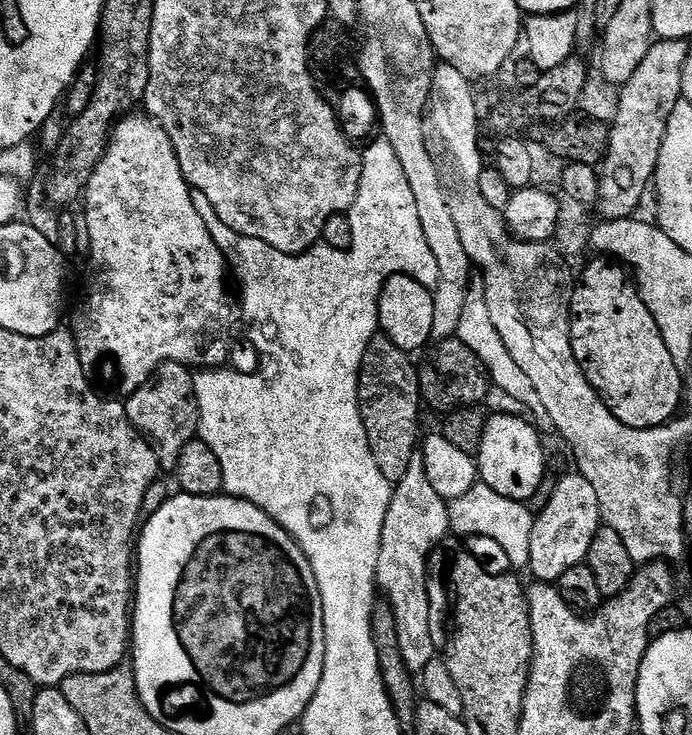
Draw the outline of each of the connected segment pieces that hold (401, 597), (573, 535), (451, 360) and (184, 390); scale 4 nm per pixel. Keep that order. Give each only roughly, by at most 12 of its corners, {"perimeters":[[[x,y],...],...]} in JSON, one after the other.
{"perimeters":[[[423,459],[392,489],[376,583],[413,674],[437,655],[428,559],[448,501]],[[563,476],[532,522],[528,568],[556,582],[585,563],[598,494]],[[441,340],[419,365],[420,398],[439,414],[484,404],[474,350]],[[164,364],[126,400],[128,421],[175,473],[200,431],[187,364]]]}

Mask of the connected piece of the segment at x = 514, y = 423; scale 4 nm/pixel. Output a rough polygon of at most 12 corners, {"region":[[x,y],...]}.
{"region":[[489,415],[479,483],[527,502],[543,480],[545,441],[531,419]]}

